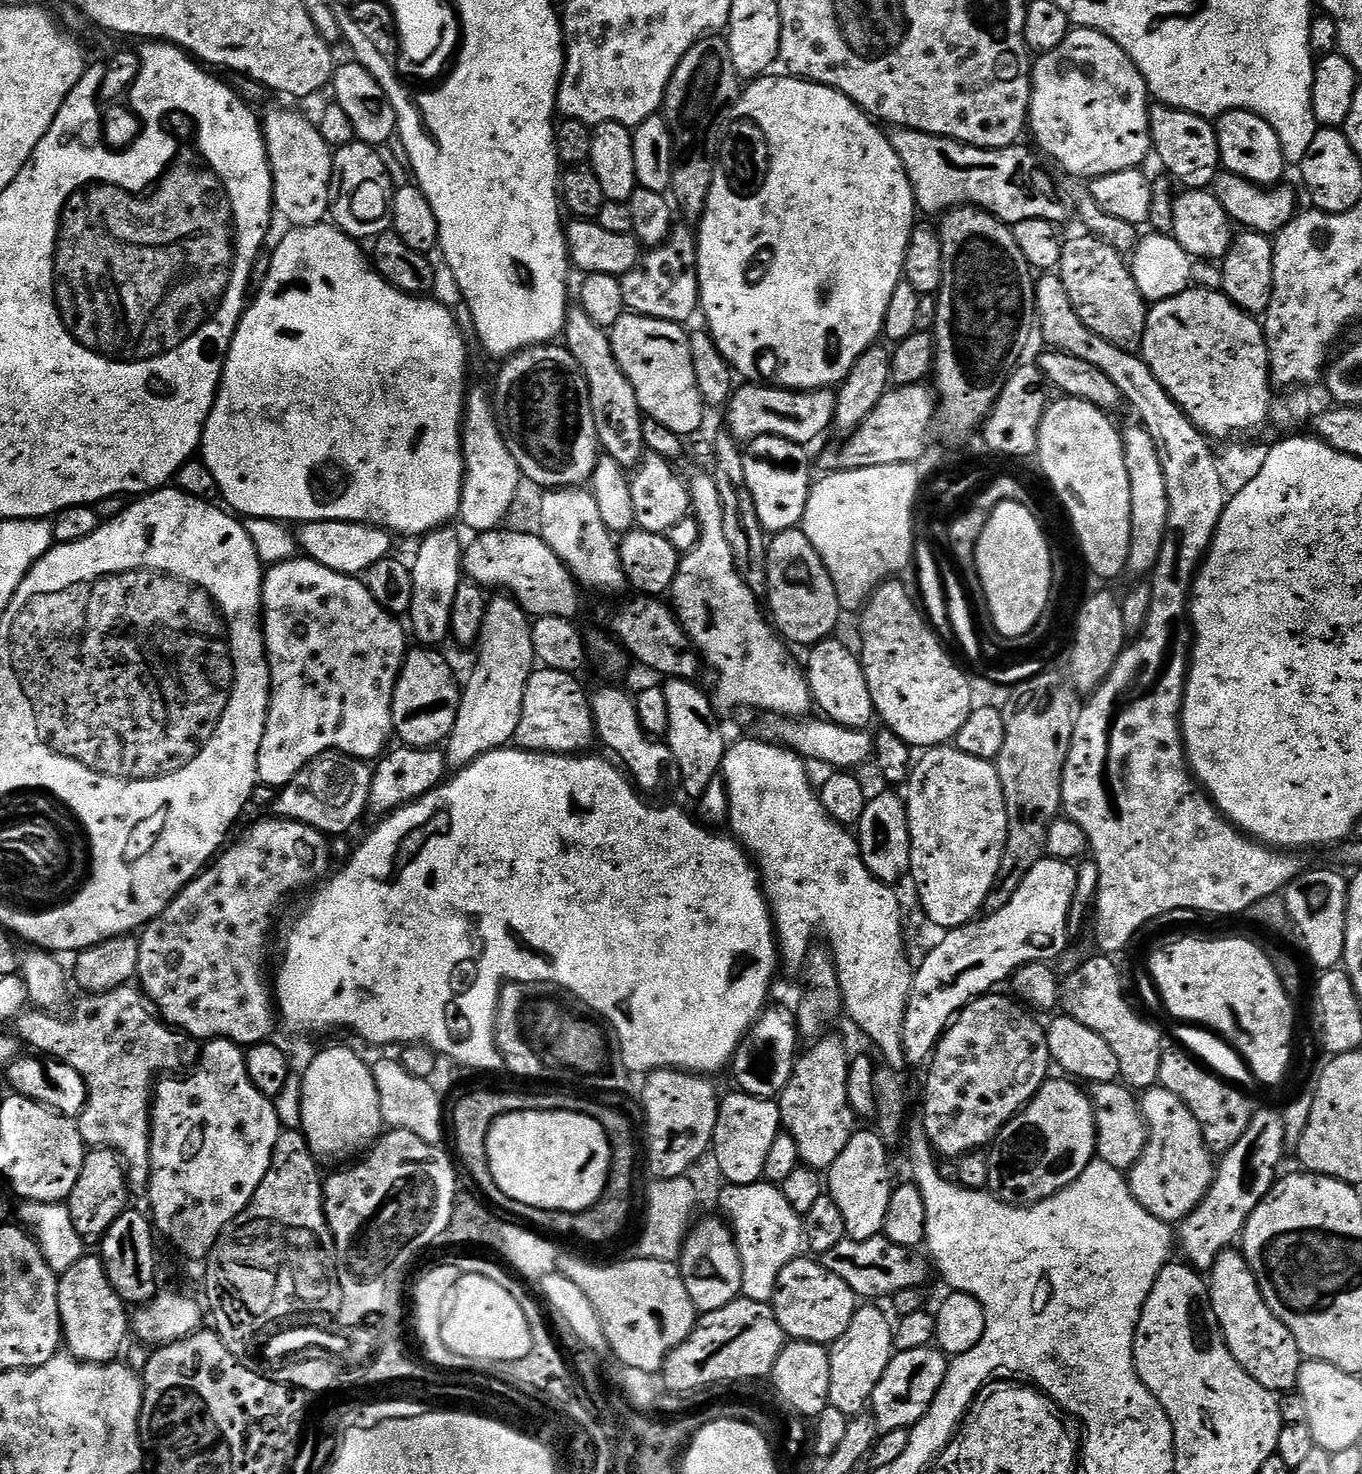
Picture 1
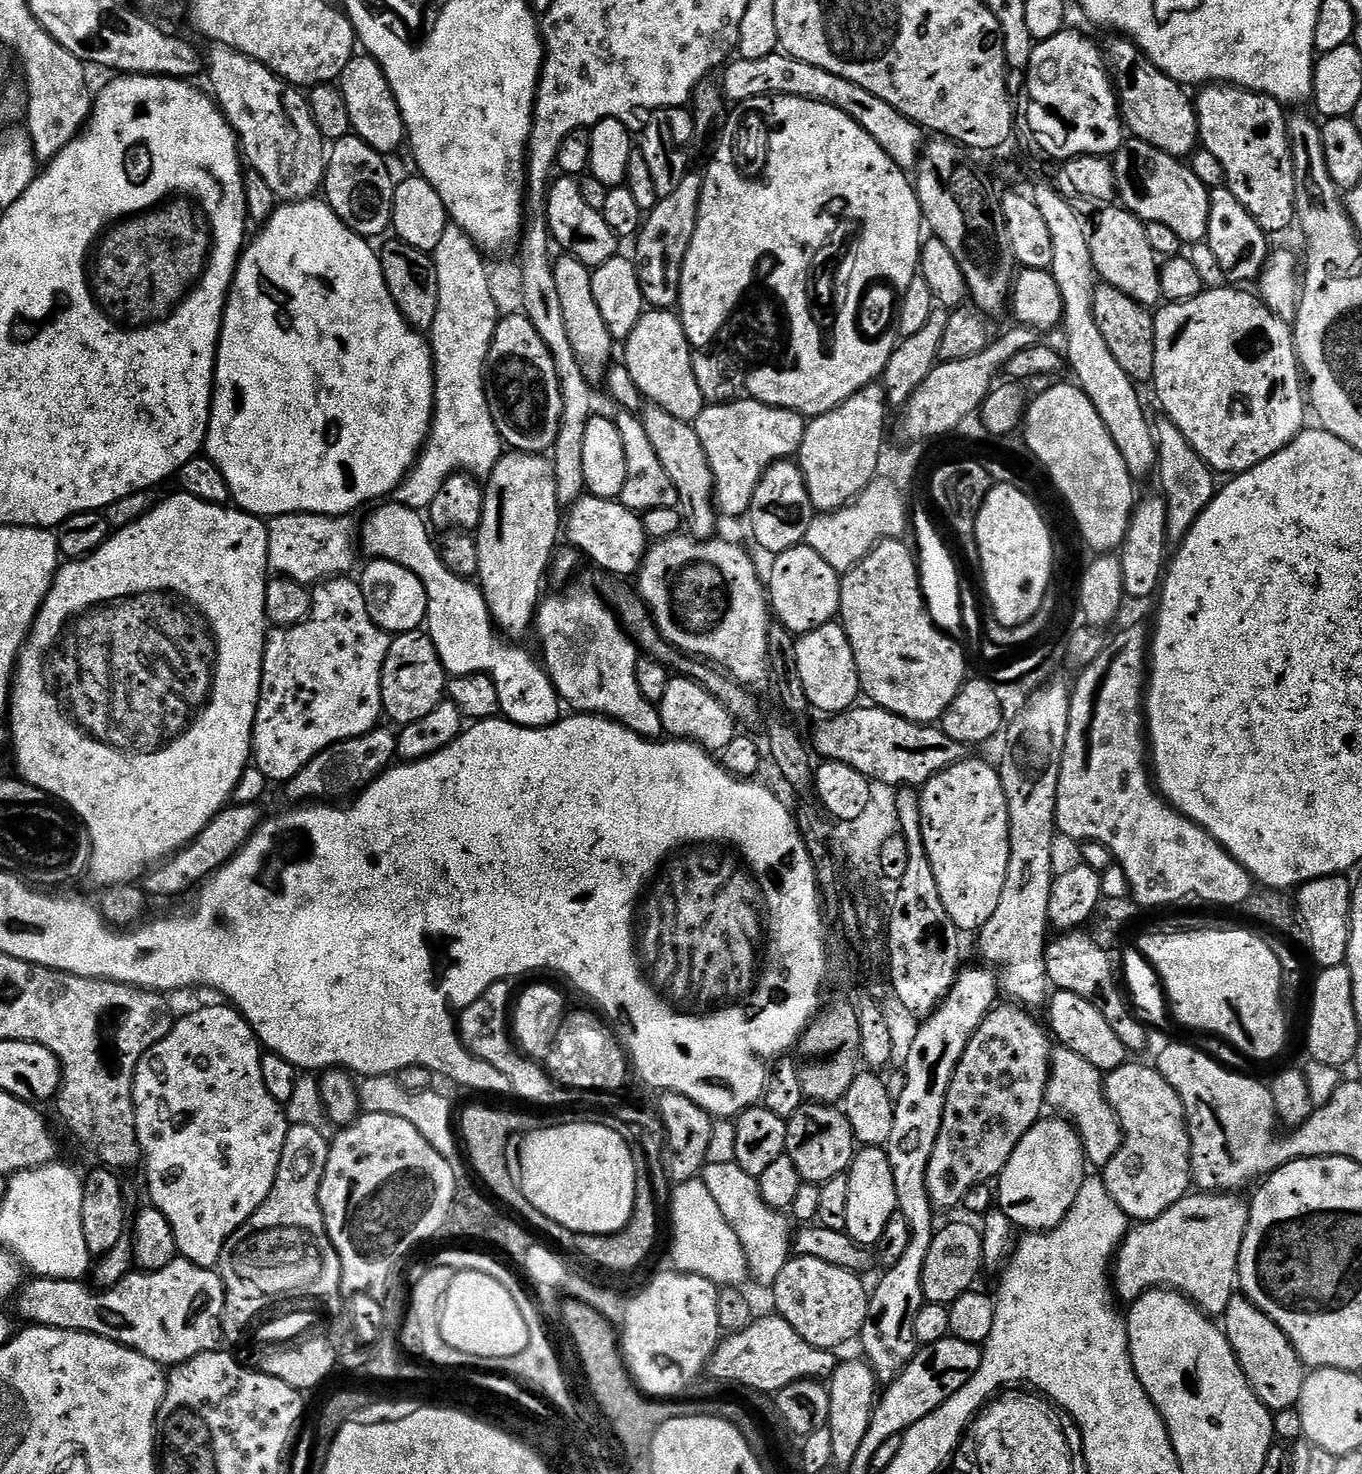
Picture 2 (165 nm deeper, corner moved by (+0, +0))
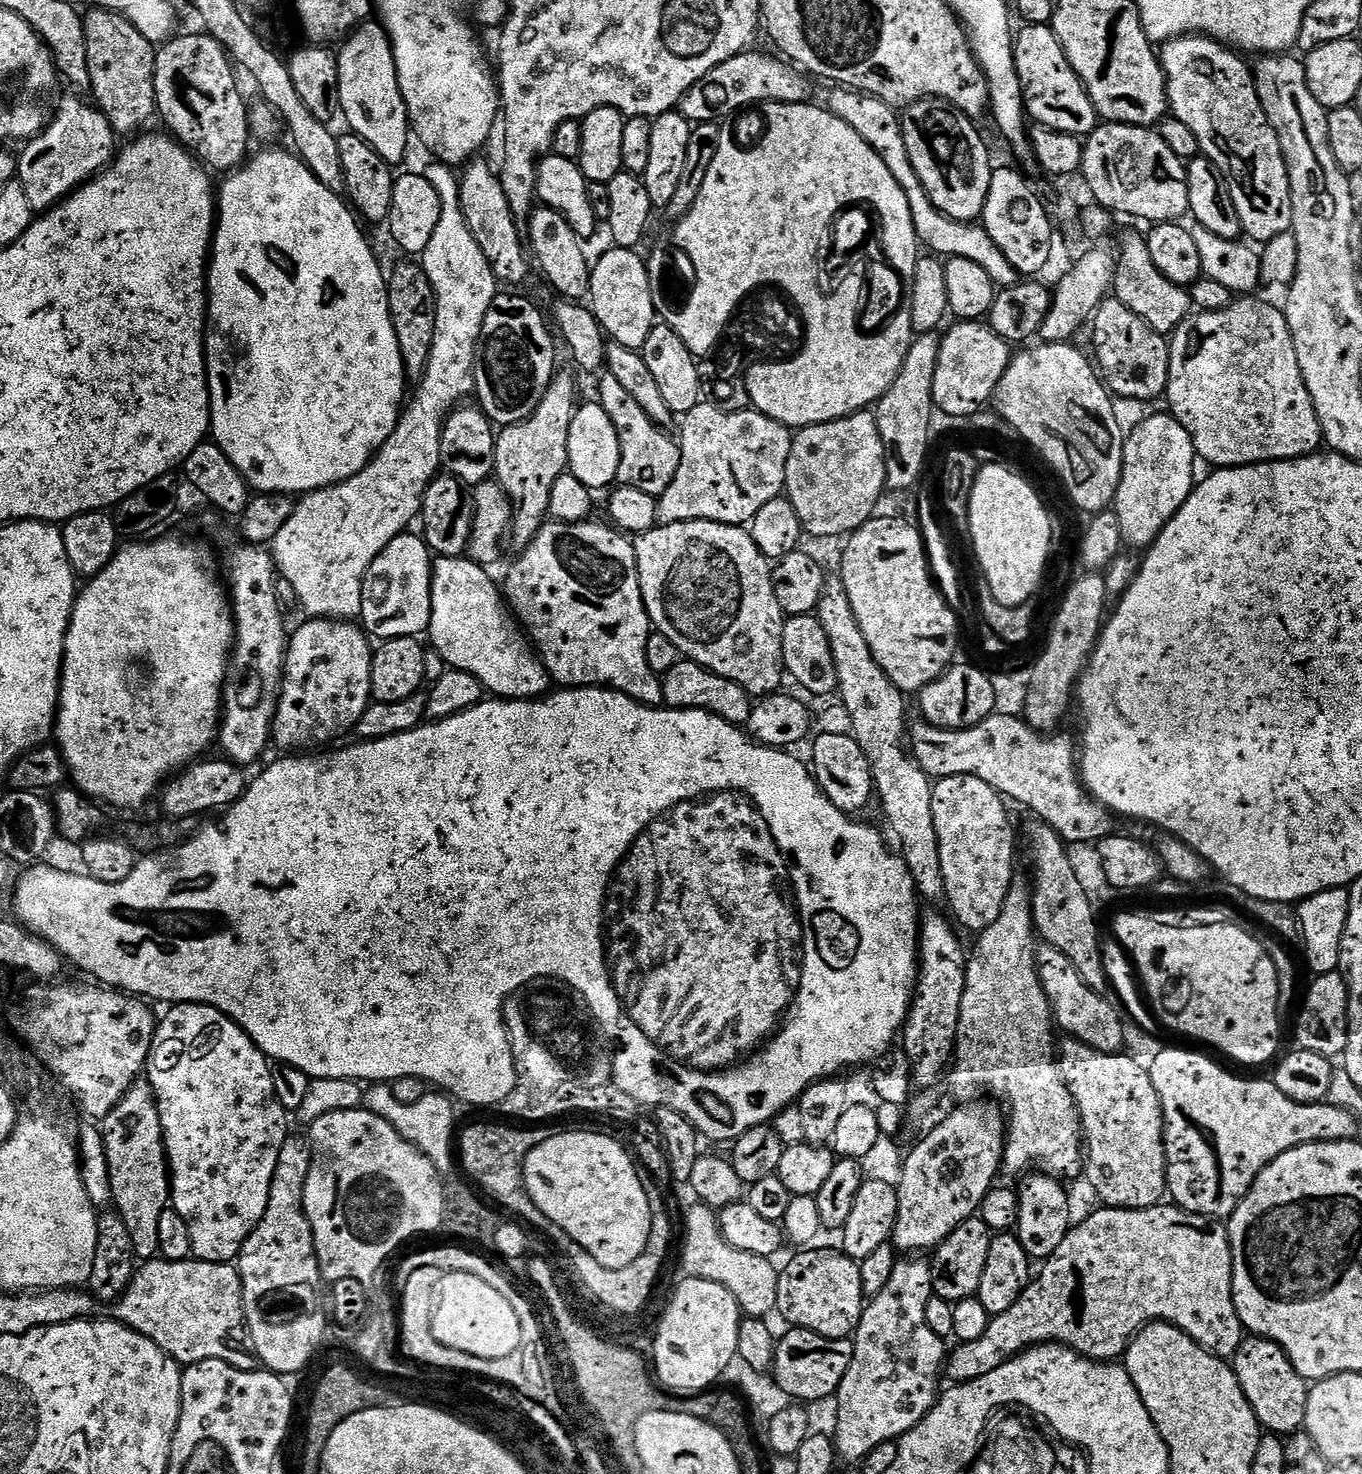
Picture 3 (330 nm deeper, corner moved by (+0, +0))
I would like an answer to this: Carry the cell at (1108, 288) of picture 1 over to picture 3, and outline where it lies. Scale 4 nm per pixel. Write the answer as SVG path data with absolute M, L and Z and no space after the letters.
M1105 298L1090 321L1092 328L1092 348L1096 351L1095 363L1102 373L1102 379L1111 395L1124 400L1156 400L1165 395L1168 391L1168 379L1170 378L1170 344L1165 337L1158 333L1130 306L1122 306L1122 302L1115 298Z

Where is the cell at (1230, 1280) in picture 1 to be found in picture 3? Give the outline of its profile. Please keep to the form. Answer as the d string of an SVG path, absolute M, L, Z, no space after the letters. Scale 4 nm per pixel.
M1249 1335L1242 1346L1238 1346L1230 1363L1261 1429L1285 1438L1304 1428L1309 1385L1300 1377L1298 1370L1294 1370L1290 1358L1273 1340Z

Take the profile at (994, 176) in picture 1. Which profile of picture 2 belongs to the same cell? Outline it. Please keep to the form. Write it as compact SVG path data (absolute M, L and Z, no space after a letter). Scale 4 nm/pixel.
M773 54L757 60L733 59L723 72L722 87L725 101L753 100L759 96L797 96L817 100L826 106L834 106L850 118L854 118L854 122L858 122L858 126L862 126L862 130L866 130L866 134L870 134L870 138L874 138L874 142L878 142L878 146L886 150L888 157L898 167L912 170L920 163L920 153L926 143L925 129L898 114L898 110L894 110L890 102L874 98L870 90L862 90L862 86L854 86L854 82L846 82L846 78L830 74L830 70L818 70L818 66L810 66L810 62L796 60L787 54Z

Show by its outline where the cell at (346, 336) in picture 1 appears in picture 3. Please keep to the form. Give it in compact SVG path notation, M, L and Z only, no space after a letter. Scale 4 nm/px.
M260 152L257 156L255 153L235 172L223 177L224 185L218 188L218 215L206 273L208 319L204 329L204 354L208 393L212 399L210 436L224 451L226 458L234 462L249 489L257 493L303 494L354 478L358 470L372 461L386 438L394 434L406 400L404 363L398 350L398 338L394 334L394 322L390 318L385 269L380 269L363 230L356 225L357 217L353 209L341 197L326 190L326 186L322 186L322 182L310 174L299 156L288 152Z

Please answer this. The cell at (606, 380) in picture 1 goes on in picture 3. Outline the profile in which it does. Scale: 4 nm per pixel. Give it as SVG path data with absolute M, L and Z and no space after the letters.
M537 207L526 221L526 238L530 243L531 255L535 263L536 260L540 263L549 286L560 292L556 294L565 300L583 301L590 290L592 269L590 259L584 253L585 241L578 234L574 234L574 230L570 230L570 222L566 222L566 218L558 214L558 210Z

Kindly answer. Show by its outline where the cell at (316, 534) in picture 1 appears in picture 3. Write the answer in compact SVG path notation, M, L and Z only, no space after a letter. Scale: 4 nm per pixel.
M436 556L432 566L432 613L427 635L448 668L474 674L493 697L505 700L534 700L550 688L550 677L527 635L518 627L501 589L488 577L489 569L464 556Z

